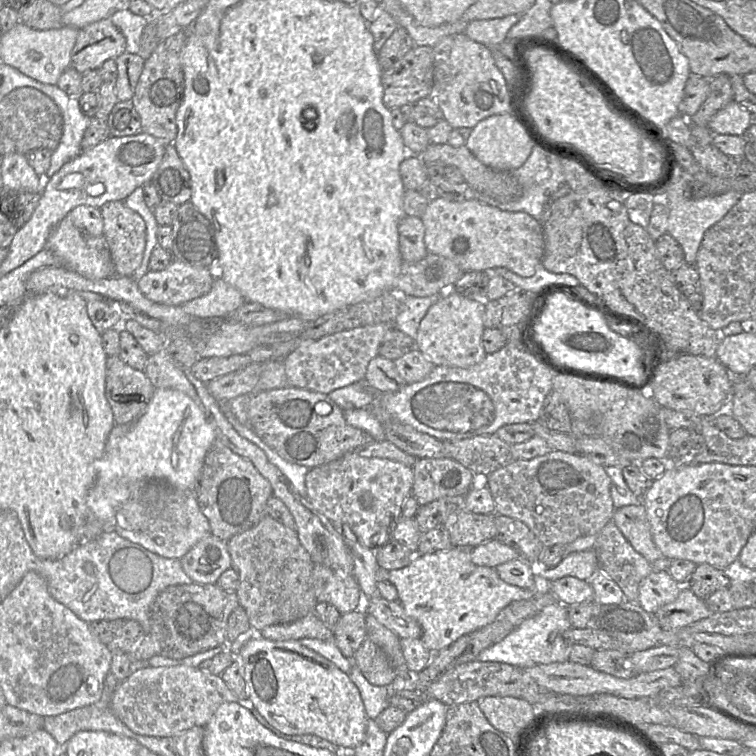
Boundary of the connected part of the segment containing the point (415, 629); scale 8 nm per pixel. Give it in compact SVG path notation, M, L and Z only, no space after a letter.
M380 595L368 598L366 613L374 616L379 623L400 639L420 639L422 635L420 624L406 614L399 601L389 601Z

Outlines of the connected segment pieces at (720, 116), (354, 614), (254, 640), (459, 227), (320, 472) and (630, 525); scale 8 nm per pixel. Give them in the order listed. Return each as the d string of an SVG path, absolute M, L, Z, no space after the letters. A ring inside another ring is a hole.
M732 100L711 117L707 127L713 134L742 136L753 121L751 113Z
M354 610L341 614L333 628L334 642L344 657L352 659L357 649L367 637L366 613Z
M255 635L243 646L243 648L239 652L239 655L235 658L239 658L244 667L244 680L246 683L246 693L249 705L252 708L256 709L256 711L277 730L285 734L316 735L337 745L342 750L352 750L362 744L366 739L367 716L357 686L351 681L351 679L345 672L341 671L331 661L304 647L298 640L271 641L261 637L260 635Z
M438 197L431 201L421 217L425 226L425 245L428 253L437 254L455 262L464 272L506 268L522 277L531 277L544 256L542 223L524 212L508 212L477 200L449 201Z
M354 452L310 468L305 476L307 499L312 506L328 518L341 535L343 524L347 524L357 540L373 551L394 539L393 532L401 516L402 504L411 494L413 482L413 467Z
M642 503L615 509L612 520L632 547L653 566L653 570L667 570L669 560L653 542Z

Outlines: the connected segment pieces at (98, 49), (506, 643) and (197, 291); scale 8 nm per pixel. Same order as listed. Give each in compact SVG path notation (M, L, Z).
M110 18L93 22L81 29L70 55L70 66L79 73L98 70L101 65L115 59L126 50L122 32Z
M559 601L547 605L539 613L524 620L500 642L484 649L476 660L510 664L519 668L529 668L539 664L569 661L569 645L563 633L571 628L567 606Z
M173 259L161 271L148 271L138 281L142 294L155 303L182 306L206 295L217 277L215 269L191 266Z

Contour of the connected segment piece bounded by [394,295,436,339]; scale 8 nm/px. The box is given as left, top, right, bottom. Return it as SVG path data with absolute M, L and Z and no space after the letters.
M402 295L402 297L401 310L394 321L395 329L415 339L420 322L434 304L434 300L436 301L436 297L416 297L413 295Z

